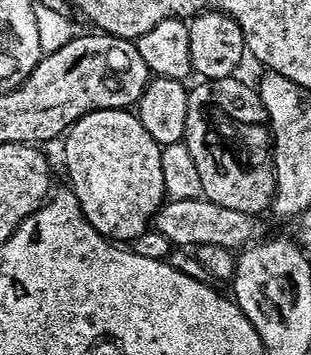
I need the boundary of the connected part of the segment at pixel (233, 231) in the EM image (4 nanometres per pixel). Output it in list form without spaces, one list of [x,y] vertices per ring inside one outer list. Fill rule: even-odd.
[[[205,197],[193,200],[172,198],[164,201],[155,213],[153,229],[167,237],[172,247],[191,248],[201,244],[221,244],[226,250],[234,251],[235,246],[246,247],[256,237],[255,222],[257,222],[256,215],[237,212],[234,208],[225,208],[221,204],[213,204]]]

